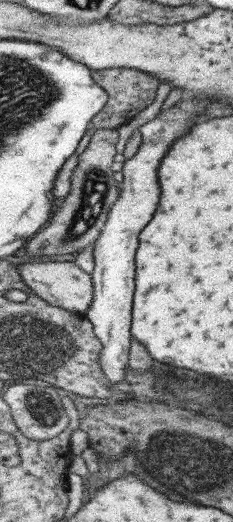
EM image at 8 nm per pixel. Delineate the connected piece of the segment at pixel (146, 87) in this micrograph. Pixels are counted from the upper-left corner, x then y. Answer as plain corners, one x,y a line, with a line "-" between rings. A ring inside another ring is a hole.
106,68
106,70
92,70
92,78
96,84
100,84
108,92
108,102
106,106
94,116
91,122
92,129
116,129
121,124
126,124
127,120
134,118
138,112
146,110
154,100
156,92
160,86
160,80
154,78
152,74
140,72
132,68

